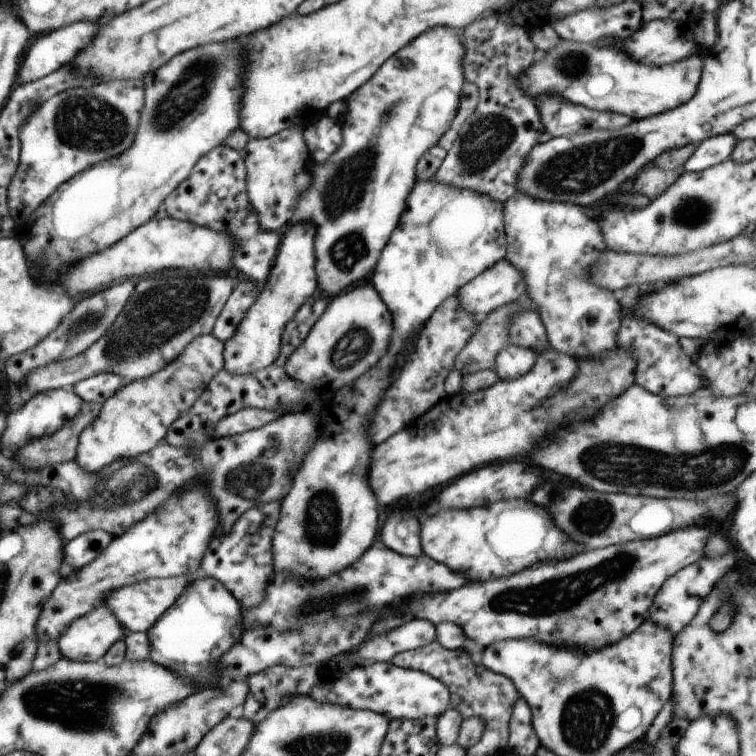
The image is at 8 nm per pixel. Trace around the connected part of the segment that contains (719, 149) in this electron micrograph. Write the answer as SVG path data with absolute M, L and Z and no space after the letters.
M733 134L716 136L706 140L706 144L696 146L694 154L688 158L682 168L683 172L702 172L731 158L737 146Z

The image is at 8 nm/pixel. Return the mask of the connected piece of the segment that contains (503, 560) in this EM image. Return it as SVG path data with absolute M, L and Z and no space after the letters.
M526 500L492 503L484 508L450 510L450 512L442 512L442 516L430 515L426 522L422 522L420 540L422 540L421 547L424 555L439 563L446 564L454 572L468 574L470 581L485 581L510 576L510 574L522 572L527 568L536 567L540 563L570 559L582 550L580 544L572 542L568 535L554 524L553 518L550 518L550 514L544 508L540 508L532 502L526 502Z

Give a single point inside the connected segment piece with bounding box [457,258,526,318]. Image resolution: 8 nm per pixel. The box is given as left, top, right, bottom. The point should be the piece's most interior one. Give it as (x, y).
(496, 287)

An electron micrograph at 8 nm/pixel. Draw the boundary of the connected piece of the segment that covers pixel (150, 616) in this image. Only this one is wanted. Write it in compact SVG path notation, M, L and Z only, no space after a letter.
M190 574L178 576L178 578L152 579L138 584L131 584L116 591L109 596L107 604L119 616L128 632L149 633L154 625L162 618L162 615L177 602L186 587L189 587L194 578L188 578Z

